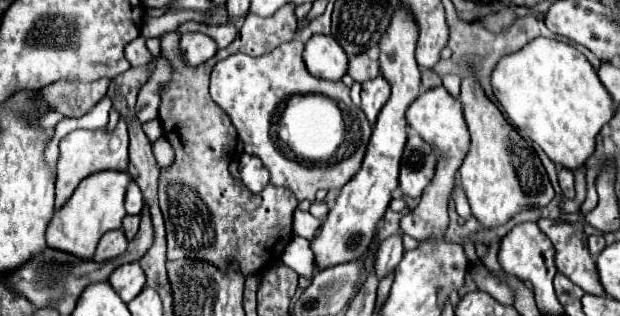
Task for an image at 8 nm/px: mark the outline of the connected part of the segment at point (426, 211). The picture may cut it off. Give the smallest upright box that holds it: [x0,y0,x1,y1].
[400,87,470,241]

